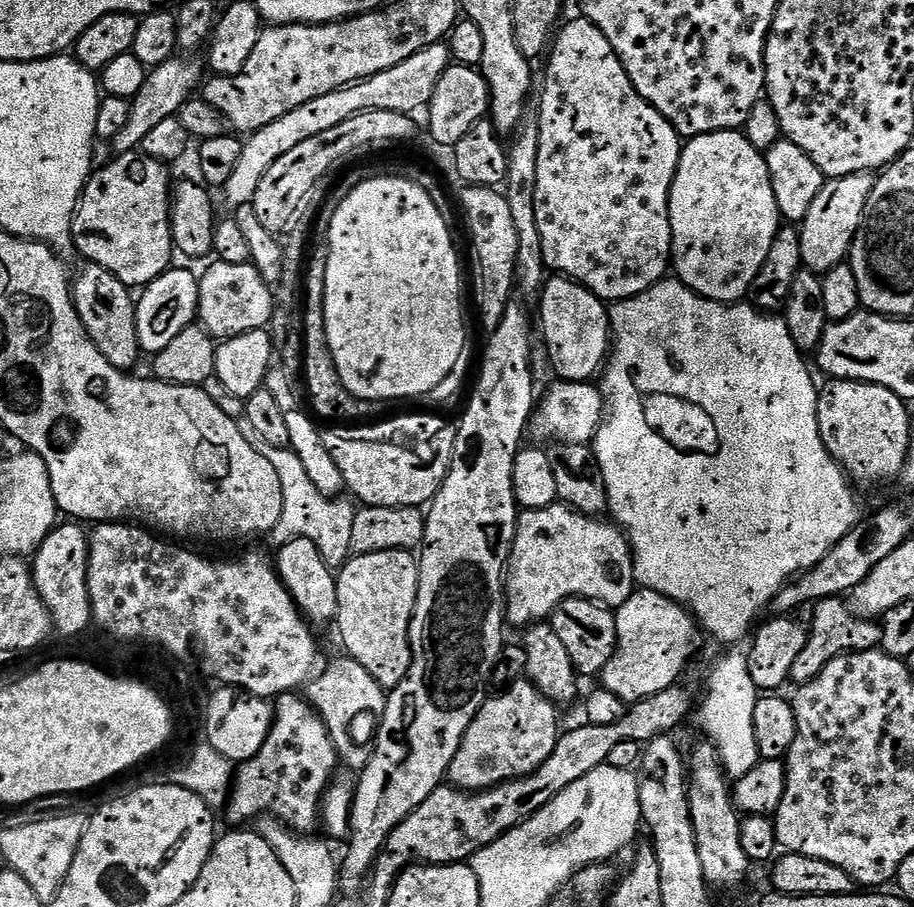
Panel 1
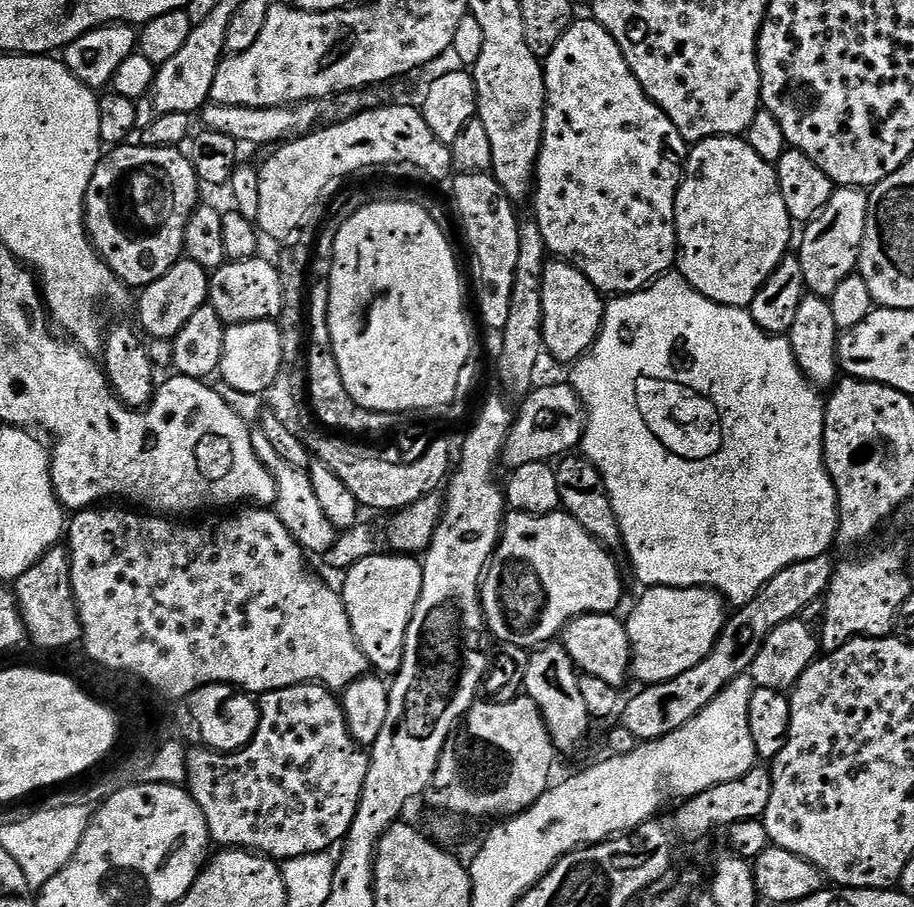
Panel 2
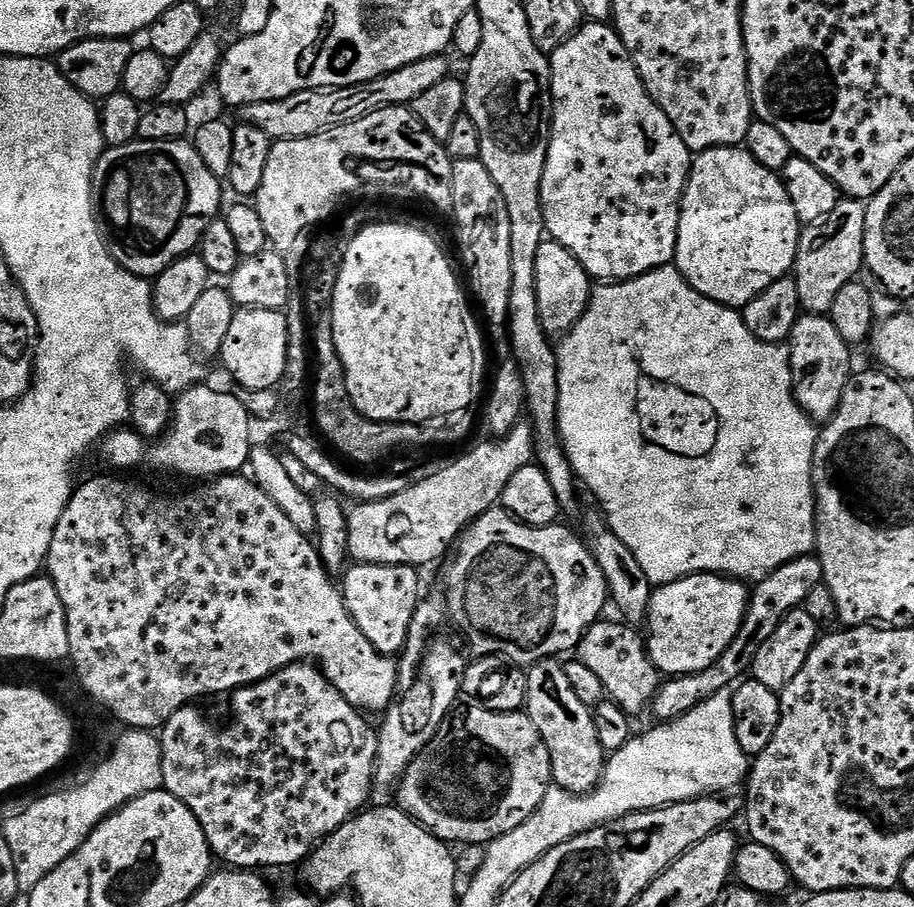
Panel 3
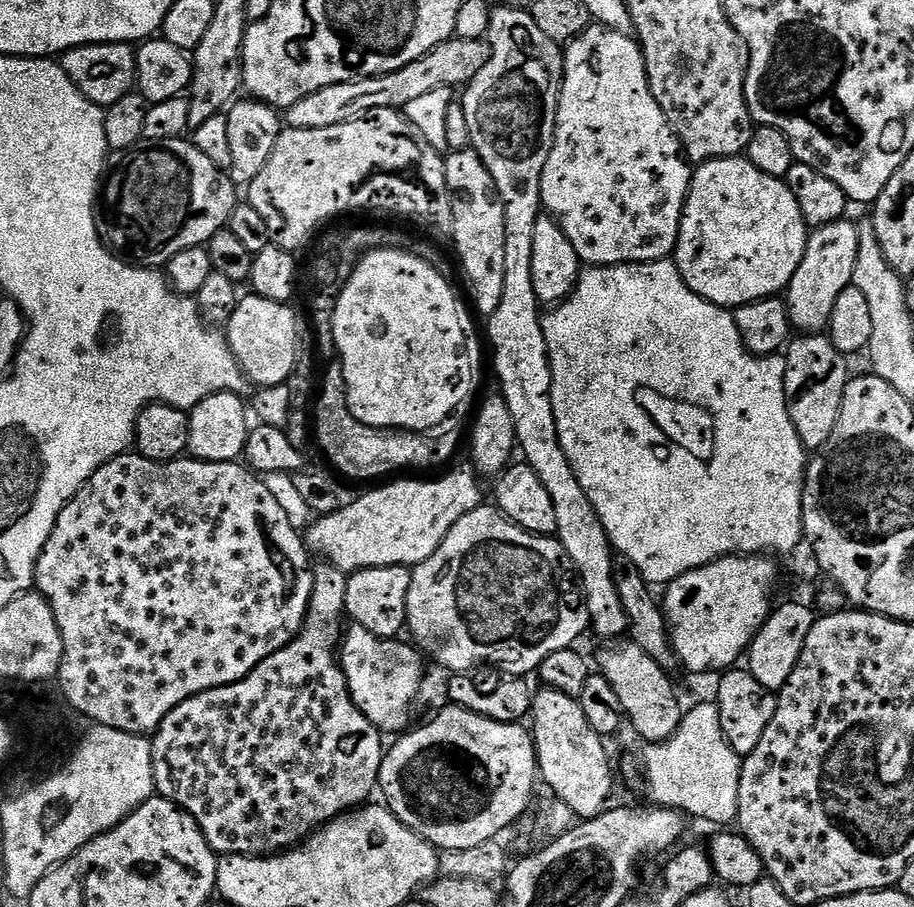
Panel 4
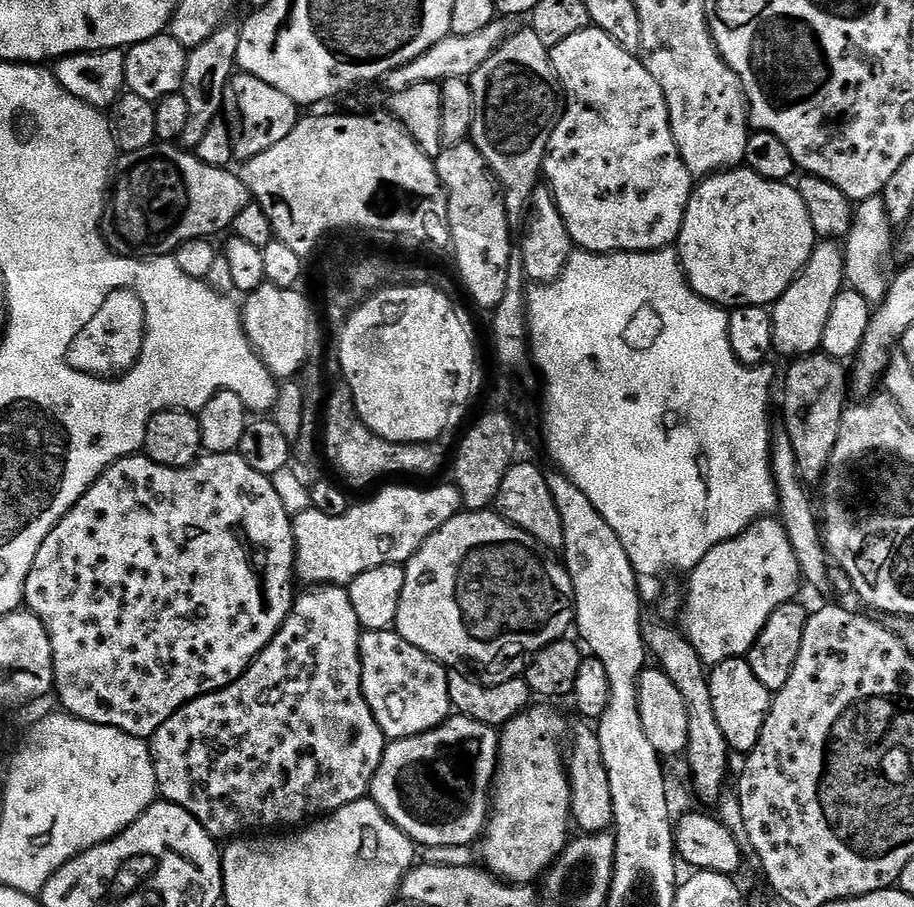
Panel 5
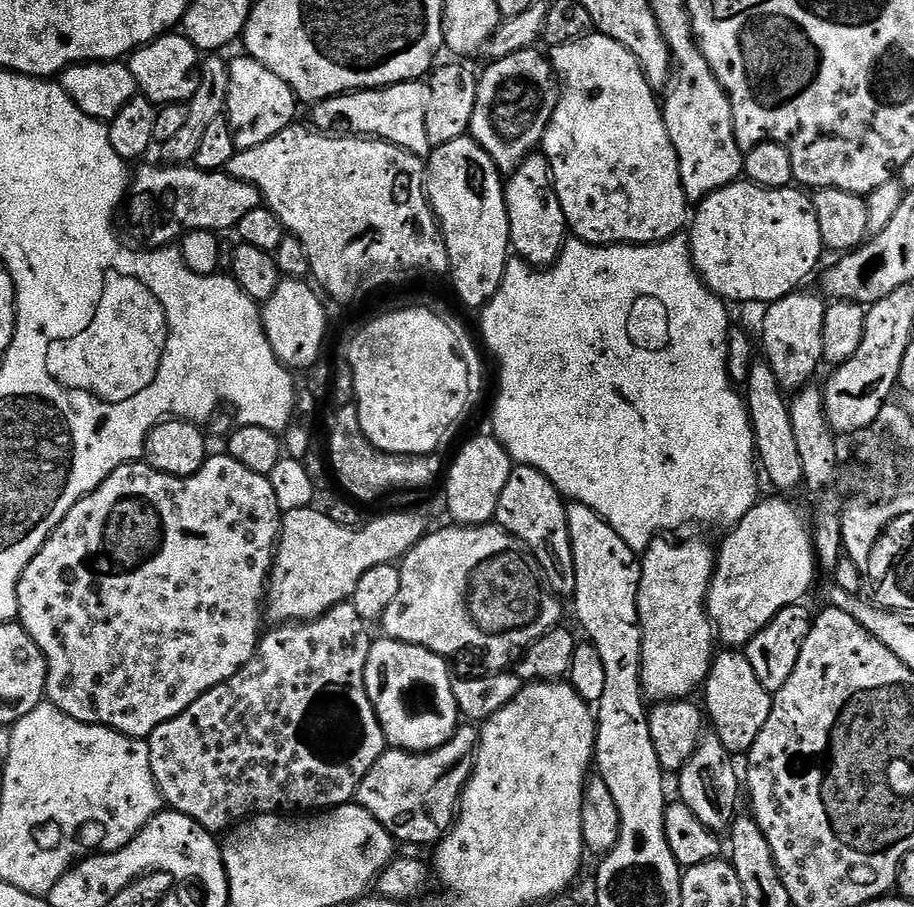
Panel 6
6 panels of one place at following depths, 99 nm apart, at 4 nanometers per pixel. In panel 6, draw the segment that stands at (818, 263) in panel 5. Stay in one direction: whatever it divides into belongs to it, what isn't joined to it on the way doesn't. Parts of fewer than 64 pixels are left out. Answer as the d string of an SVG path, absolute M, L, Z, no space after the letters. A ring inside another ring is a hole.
M804 291L791 292L788 296L783 296L782 299L767 305L765 312L768 313L764 316L764 352L762 352L762 356L774 370L781 388L785 390L799 390L805 387L811 381L808 379L815 374L816 367L821 367L824 359L822 354L822 322L824 321L826 300L823 295L817 294L815 291L813 291L814 293Z

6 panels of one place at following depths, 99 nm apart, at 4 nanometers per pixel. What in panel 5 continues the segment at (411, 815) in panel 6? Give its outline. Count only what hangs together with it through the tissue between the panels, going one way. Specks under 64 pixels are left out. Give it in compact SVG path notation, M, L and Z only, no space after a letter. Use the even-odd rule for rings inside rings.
M459 714L449 715L443 724L439 724L434 730L423 732L417 736L410 738L402 738L401 740L393 740L384 749L384 757L378 766L378 770L372 779L372 787L370 789L370 799L375 802L386 814L386 818L394 826L398 826L412 839L413 844L428 848L464 848L467 844L472 844L481 839L482 833L488 823L490 815L490 797L494 792L494 769L498 763L500 754L500 738L497 729L486 726L482 722L474 722L474 718L466 718Z

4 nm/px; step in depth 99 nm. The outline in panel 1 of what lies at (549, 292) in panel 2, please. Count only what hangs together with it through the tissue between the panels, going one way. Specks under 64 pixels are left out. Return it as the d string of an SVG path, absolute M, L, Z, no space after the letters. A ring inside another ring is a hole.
M552 274L545 279L538 301L538 328L544 331L548 360L560 380L592 382L601 375L610 355L612 325L608 323L609 309L586 286L568 276Z

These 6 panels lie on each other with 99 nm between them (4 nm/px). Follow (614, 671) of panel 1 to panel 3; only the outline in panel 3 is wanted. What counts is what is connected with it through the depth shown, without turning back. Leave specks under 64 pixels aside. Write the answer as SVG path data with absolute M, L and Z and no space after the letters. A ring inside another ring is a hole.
M695 572L693 576L659 585L650 598L646 621L648 656L654 662L656 669L665 677L671 678L704 672L710 666L714 666L714 662L722 658L726 646L734 642L734 634L738 634L746 618L749 595L750 588L745 581L733 580L730 576L720 576L716 572Z

